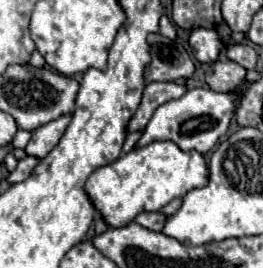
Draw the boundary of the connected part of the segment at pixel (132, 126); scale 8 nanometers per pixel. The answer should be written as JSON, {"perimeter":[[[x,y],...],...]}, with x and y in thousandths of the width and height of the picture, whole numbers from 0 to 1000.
{"perimeter":[[[570,306],[555,321],[555,336],[548,336],[532,403],[517,410],[510,440],[487,463],[487,493],[548,485],[548,470],[563,463],[563,448],[578,440],[578,425],[586,425],[586,410],[601,396],[616,396],[624,381],[692,366],[700,343],[707,343],[700,313],[669,313],[669,306]]]}

